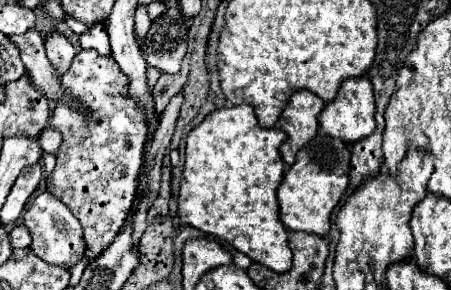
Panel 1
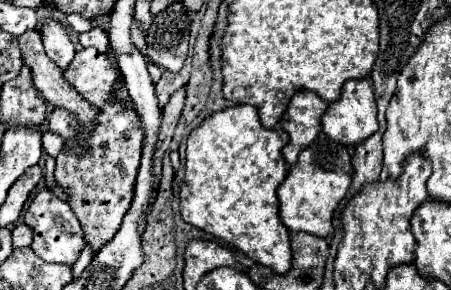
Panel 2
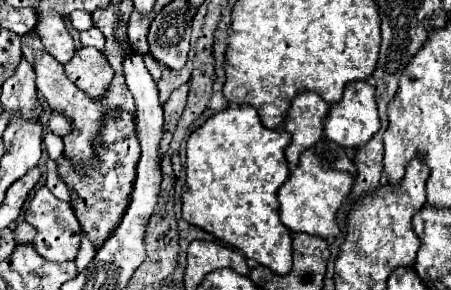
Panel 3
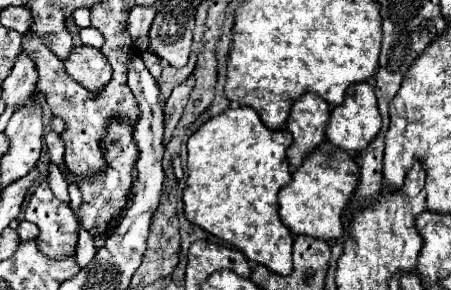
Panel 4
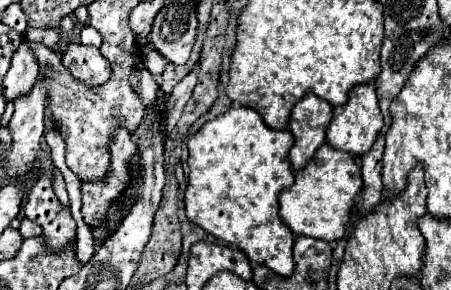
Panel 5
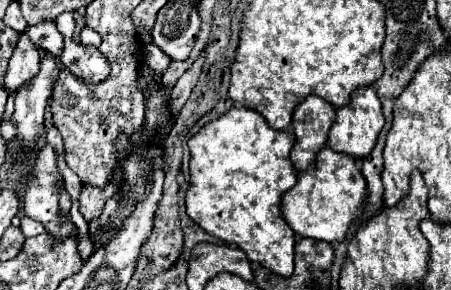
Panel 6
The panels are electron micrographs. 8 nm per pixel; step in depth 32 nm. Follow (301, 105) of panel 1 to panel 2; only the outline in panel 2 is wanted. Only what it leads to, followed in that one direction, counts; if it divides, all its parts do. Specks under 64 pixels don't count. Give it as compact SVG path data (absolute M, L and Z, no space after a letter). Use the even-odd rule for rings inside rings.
M302 90L292 96L288 110L280 120L280 126L290 134L290 142L282 148L282 154L290 166L296 164L300 150L318 138L326 108L328 104L316 96L316 92Z

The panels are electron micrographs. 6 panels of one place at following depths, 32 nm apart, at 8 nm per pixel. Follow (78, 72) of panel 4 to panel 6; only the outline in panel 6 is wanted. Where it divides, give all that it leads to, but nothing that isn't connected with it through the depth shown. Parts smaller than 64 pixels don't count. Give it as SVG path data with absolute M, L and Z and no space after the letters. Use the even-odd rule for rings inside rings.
M64 40L64 52L60 54L60 62L68 68L74 76L86 82L100 82L108 76L110 64L104 60L102 52L96 46L82 46L74 40Z

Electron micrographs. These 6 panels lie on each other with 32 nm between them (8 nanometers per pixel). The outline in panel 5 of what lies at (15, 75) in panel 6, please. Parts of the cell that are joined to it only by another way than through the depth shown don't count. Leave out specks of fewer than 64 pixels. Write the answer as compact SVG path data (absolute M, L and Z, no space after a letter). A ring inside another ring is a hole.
M22 38L20 48L16 50L16 56L12 56L10 70L2 84L6 100L16 100L20 94L26 94L36 82L38 72L40 72L40 66L36 64L36 54L32 52L28 40Z

